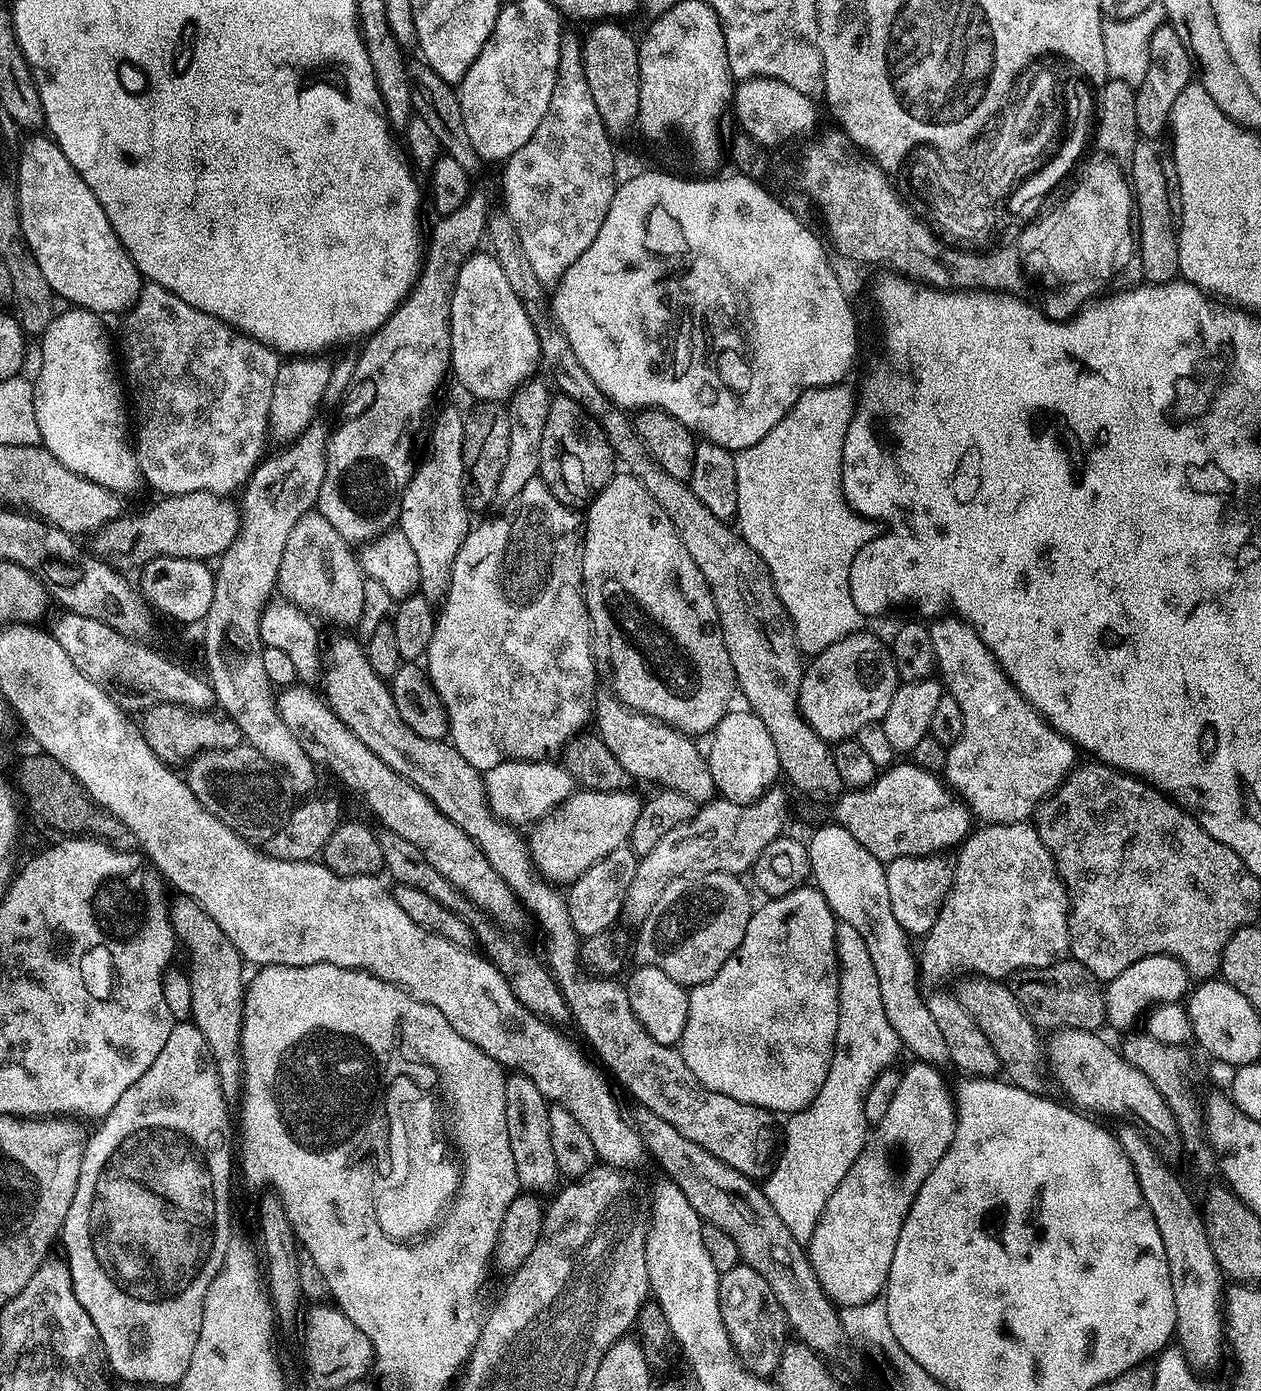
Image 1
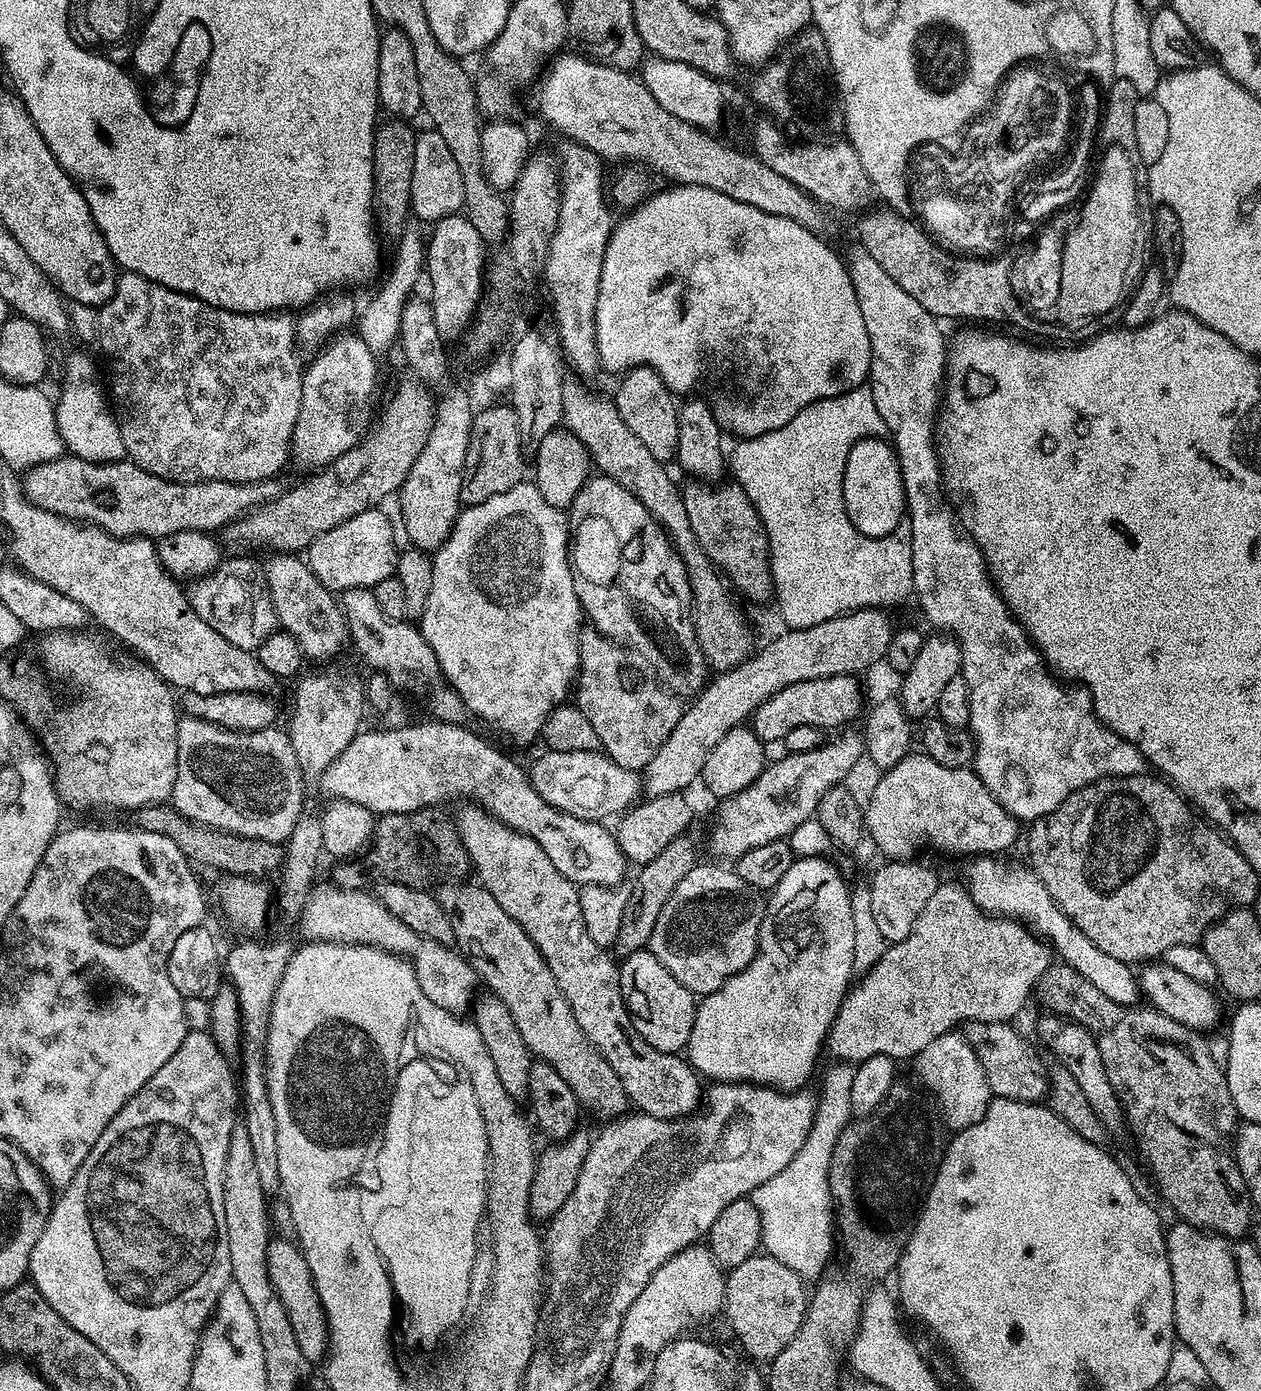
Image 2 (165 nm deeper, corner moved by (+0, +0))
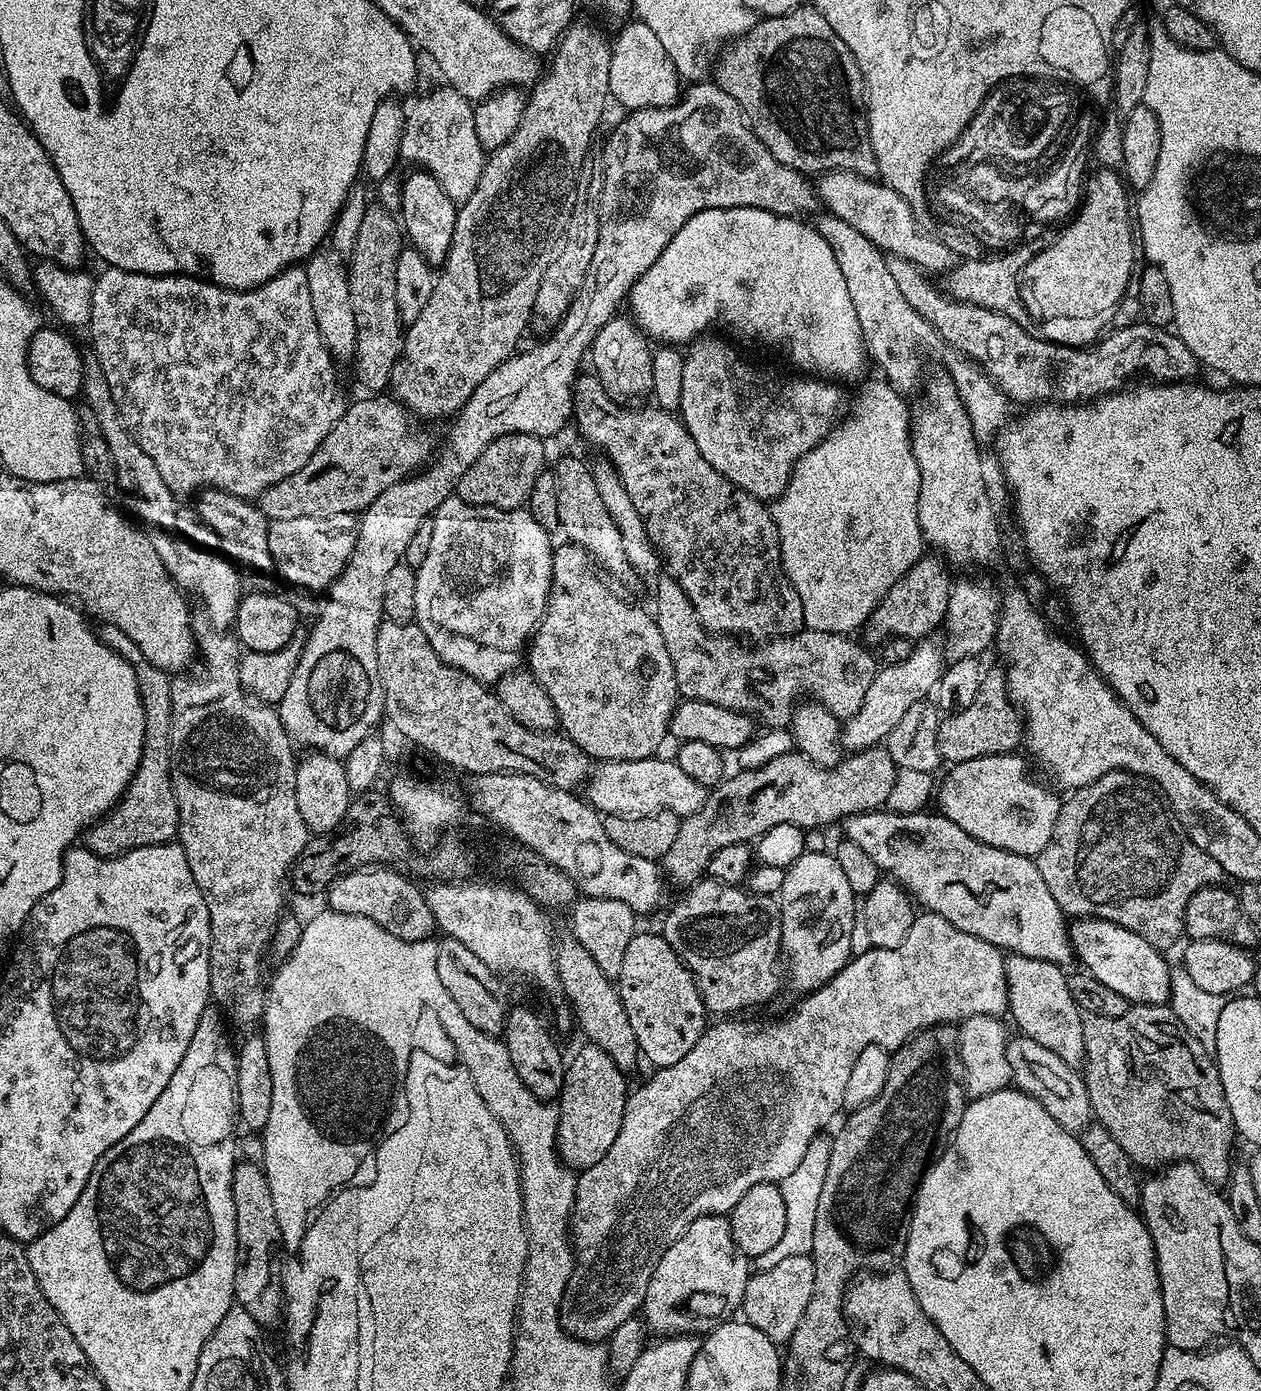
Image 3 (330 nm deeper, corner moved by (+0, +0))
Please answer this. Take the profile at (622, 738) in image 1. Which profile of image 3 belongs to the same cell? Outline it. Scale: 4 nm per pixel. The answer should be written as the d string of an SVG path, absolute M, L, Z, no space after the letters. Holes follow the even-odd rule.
M564 542L557 547L552 554L552 589L548 595L548 605L540 625L532 633L531 641L526 649L526 668L532 673L534 679L544 687L546 694L550 694L550 702L554 702L556 719L563 735L568 736L584 753L585 757L593 761L606 760L650 760L657 755L656 752L663 742L664 736L669 735L668 723L672 720L672 712L678 703L676 679L674 678L674 662L670 662L670 654L666 650L666 642L662 642L662 630L658 630L655 615L628 600L623 600L602 577L596 576L598 571L592 555L585 548L579 548L577 544Z

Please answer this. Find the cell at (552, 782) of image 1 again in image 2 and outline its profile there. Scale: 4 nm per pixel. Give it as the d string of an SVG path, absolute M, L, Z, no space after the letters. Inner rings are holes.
M603 751L543 753L530 767L530 779L534 790L558 810L583 820L607 821L607 816L623 814L637 803L642 792L640 772L632 772L614 763Z

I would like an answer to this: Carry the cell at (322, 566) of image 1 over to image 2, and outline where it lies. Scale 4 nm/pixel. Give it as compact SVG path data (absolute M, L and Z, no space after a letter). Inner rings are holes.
M348 588L342 593L342 607L348 621L350 644L360 651L361 658L372 672L388 676L394 689L405 688L410 695L424 700L425 706L432 711L429 712L431 719L447 724L464 724L469 719L468 708L448 684L438 666L438 658L434 658L434 650L430 650L430 642L426 642L415 623L388 620L371 588Z

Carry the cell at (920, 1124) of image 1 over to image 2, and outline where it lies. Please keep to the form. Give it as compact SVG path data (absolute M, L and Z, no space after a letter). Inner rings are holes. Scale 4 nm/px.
M953 1030L934 1038L934 1042L926 1046L926 1050L916 1055L915 1064L916 1076L921 1080L919 1083L930 1093L939 1115L942 1120L944 1115L944 1120L952 1127L953 1133L974 1126L984 1117L994 1097L986 1082L986 1070L982 1070L978 1054L974 1054L970 1042L966 1042L963 1034Z

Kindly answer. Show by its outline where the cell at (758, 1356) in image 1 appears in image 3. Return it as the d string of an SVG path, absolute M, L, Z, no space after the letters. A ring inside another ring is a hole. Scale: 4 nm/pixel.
M811 1255L782 1258L770 1270L756 1270L746 1282L742 1305L743 1319L766 1334L777 1346L787 1345L788 1339L798 1330L798 1322L806 1314L806 1306L814 1294L814 1262Z

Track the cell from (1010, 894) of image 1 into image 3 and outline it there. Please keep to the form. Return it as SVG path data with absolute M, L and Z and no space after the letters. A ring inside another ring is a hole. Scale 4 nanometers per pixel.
M921 911L910 926L910 934L906 934L906 942L893 948L874 948L861 956L853 956L848 964L835 976L829 984L809 992L804 1000L789 1016L776 1020L773 1024L743 1024L740 1018L724 1018L721 1024L705 1027L702 1038L694 1042L683 1058L674 1062L674 1066L657 1068L645 1084L631 1089L624 1107L622 1130L618 1130L618 1138L614 1138L614 1146L606 1150L606 1158L594 1166L583 1169L576 1182L576 1197L572 1207L570 1235L572 1247L576 1254L576 1269L572 1271L570 1282L566 1286L566 1294L560 1307L560 1324L565 1333L578 1340L593 1342L607 1341L609 1336L622 1326L631 1316L643 1309L646 1298L646 1286L654 1274L654 1266L666 1254L668 1247L685 1232L694 1222L703 1216L722 1216L731 1212L732 1207L750 1190L750 1186L759 1184L779 1184L798 1167L798 1162L806 1158L806 1150L810 1142L821 1135L820 1132L836 1115L841 1115L846 1094L846 1082L850 1079L850 1066L866 1046L882 1046L895 1050L914 1039L920 1032L933 1028L935 1024L956 1024L971 1016L1003 1017L1008 1012L1008 965L1006 956L1001 949L990 942L979 940L974 934L968 934L951 925L946 918L937 916L932 911Z

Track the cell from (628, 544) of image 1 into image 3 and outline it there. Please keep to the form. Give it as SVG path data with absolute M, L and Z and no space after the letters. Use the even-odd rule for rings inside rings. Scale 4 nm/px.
M579 455L566 456L554 464L560 528L568 535L565 537L571 543L577 544L579 548L585 548L597 565L605 564L610 571L616 572L628 563L627 556L623 552L622 534L618 534L618 526L614 526L610 510L606 510L606 505L598 494L598 486L592 477L591 467L587 463L584 465L580 459Z

